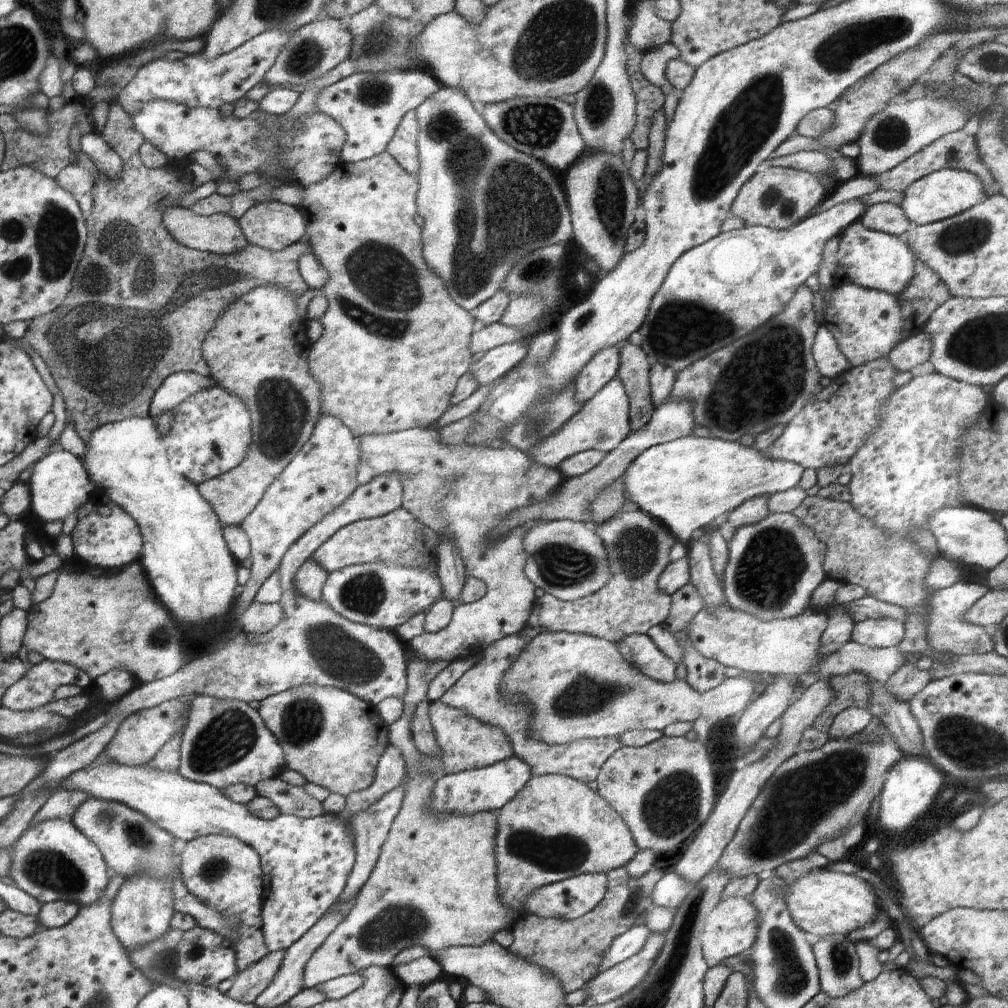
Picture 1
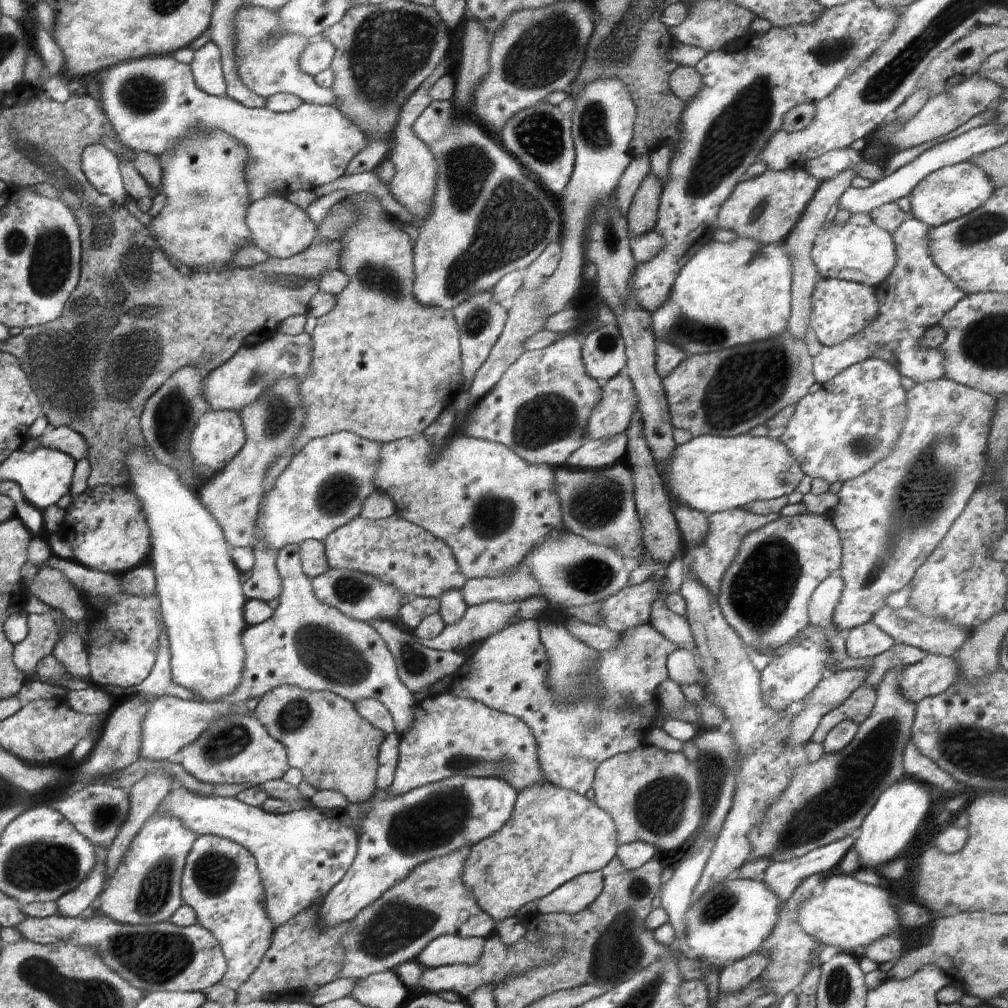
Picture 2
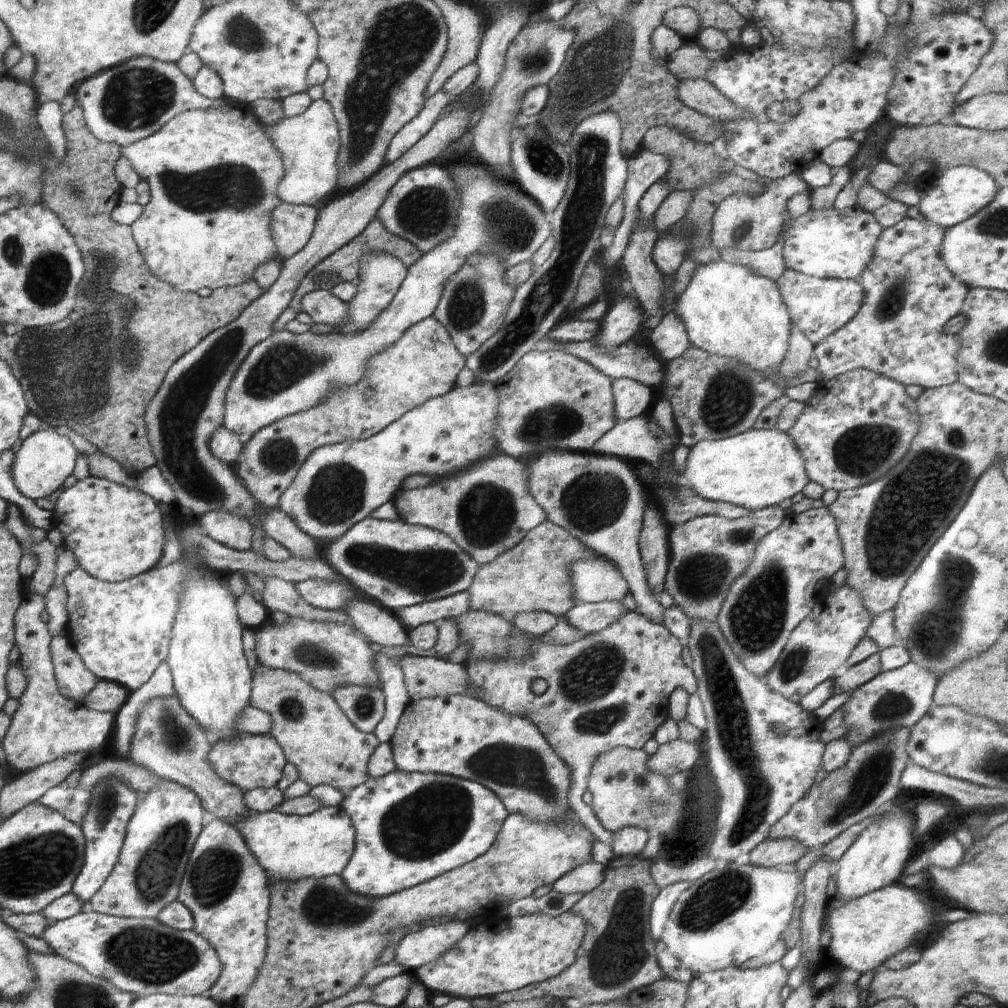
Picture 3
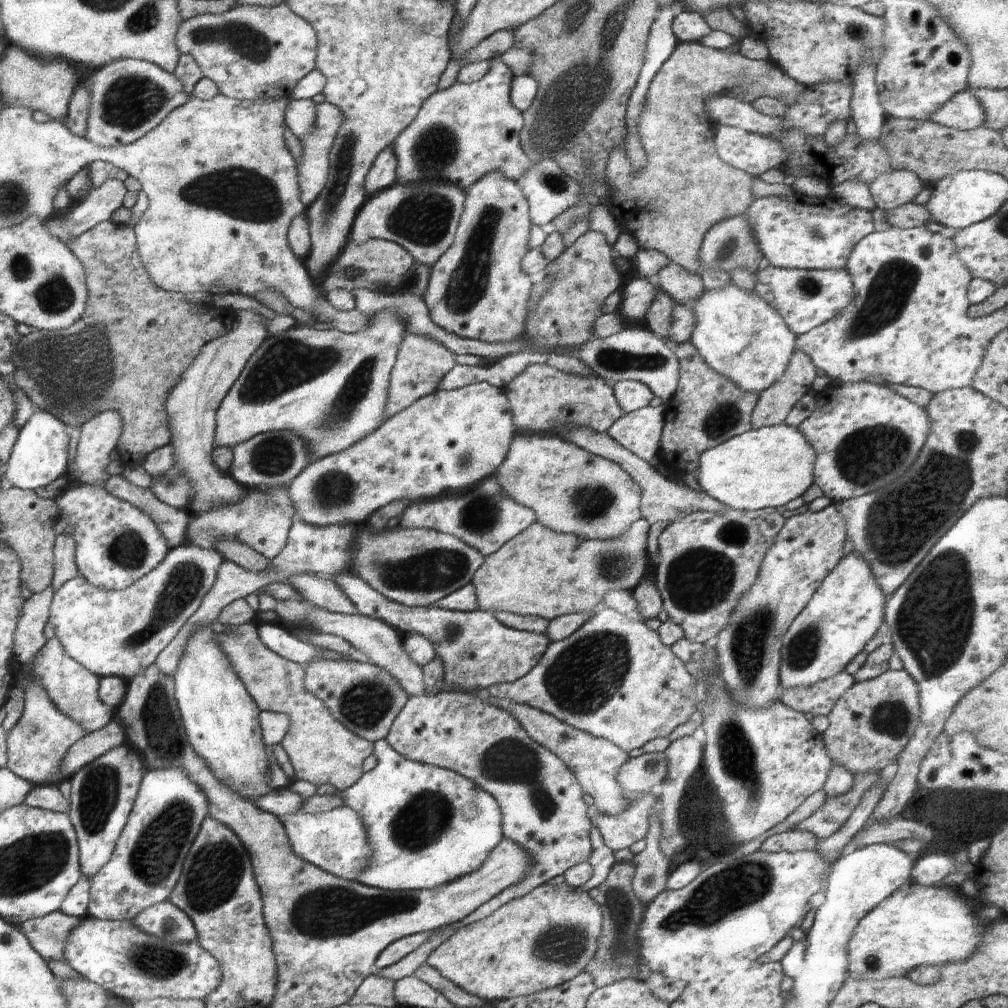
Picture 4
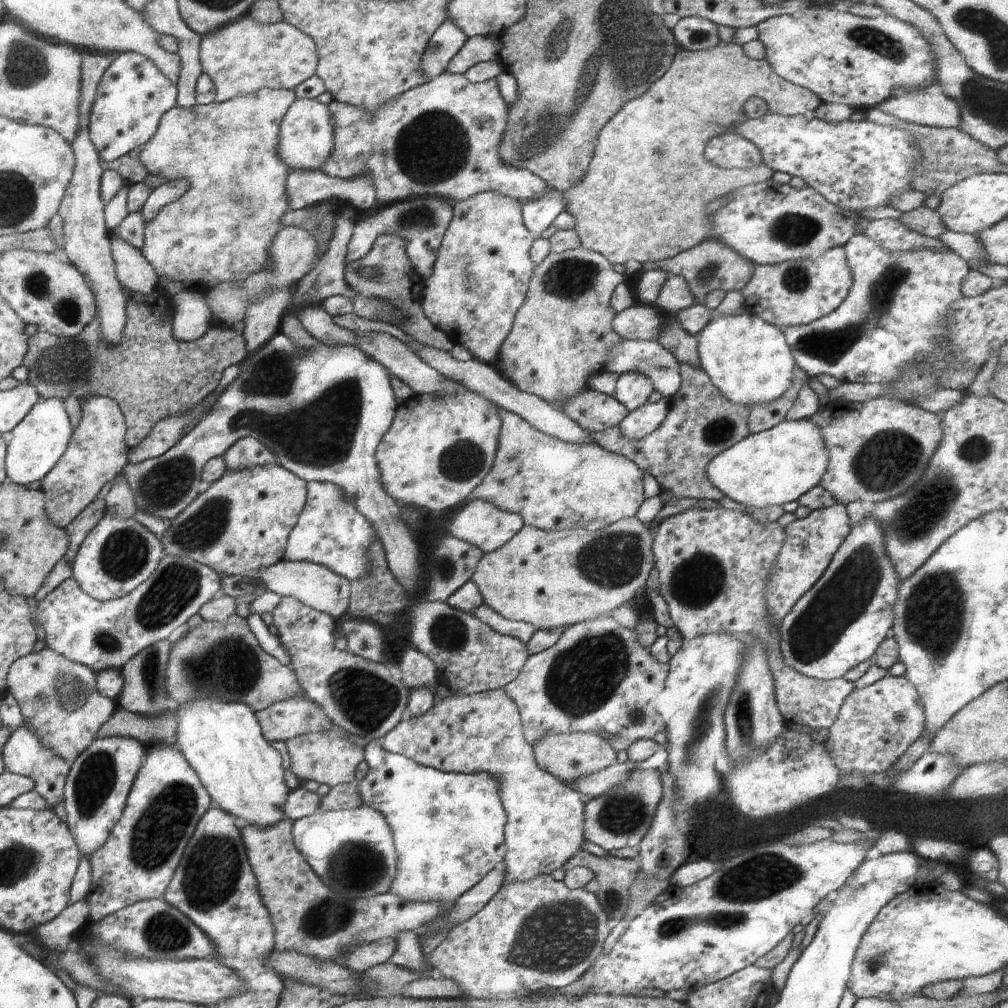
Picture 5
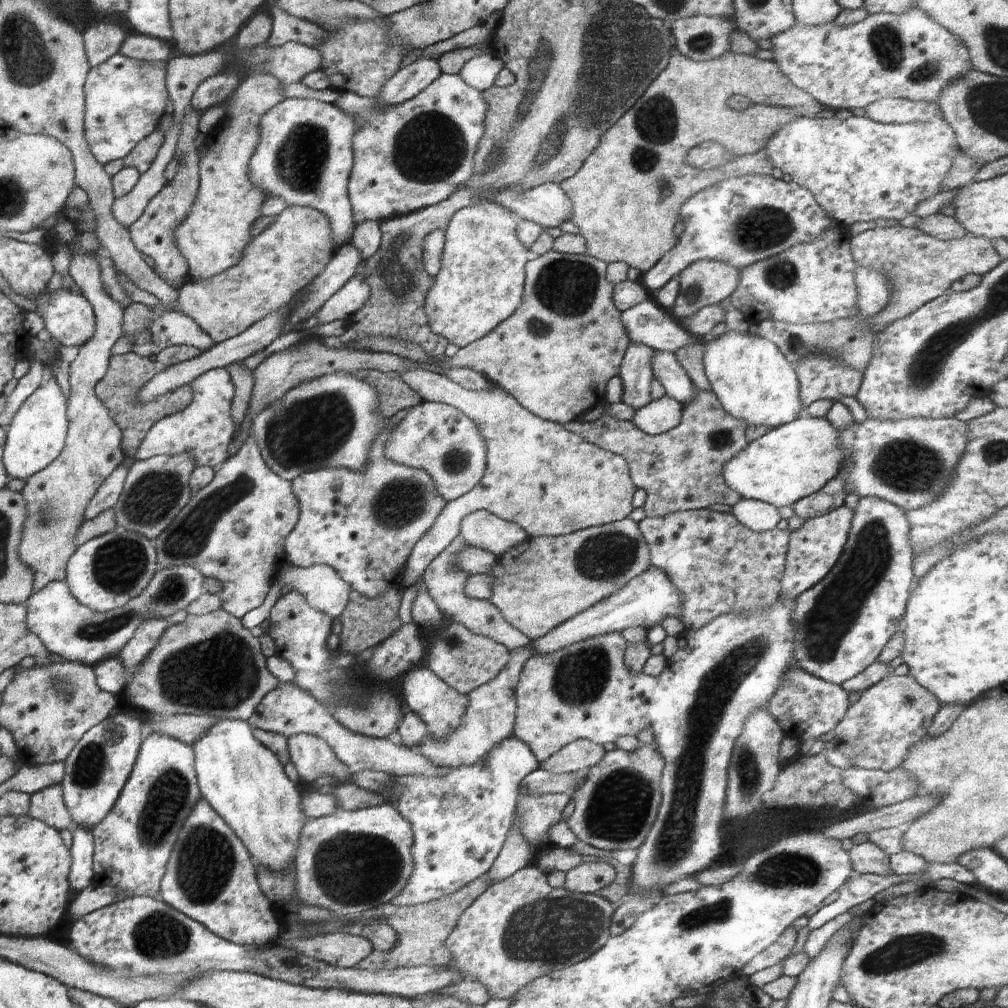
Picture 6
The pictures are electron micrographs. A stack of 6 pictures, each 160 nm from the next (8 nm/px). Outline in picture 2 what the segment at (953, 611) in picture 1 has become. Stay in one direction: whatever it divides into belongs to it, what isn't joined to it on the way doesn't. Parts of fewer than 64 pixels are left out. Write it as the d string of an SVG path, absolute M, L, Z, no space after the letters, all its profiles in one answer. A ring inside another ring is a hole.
M886 605L882 610L874 614L870 622L881 628L885 633L888 633L896 643L915 646L927 652L928 655L952 657L971 634L968 632L968 629L950 624L938 616L921 615L911 605L906 605L896 610Z

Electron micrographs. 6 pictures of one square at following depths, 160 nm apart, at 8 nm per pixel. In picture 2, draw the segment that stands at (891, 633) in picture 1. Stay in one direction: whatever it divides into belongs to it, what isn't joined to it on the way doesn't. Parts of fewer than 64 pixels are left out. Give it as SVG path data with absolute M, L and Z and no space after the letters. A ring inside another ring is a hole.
M872 622L848 630L845 641L847 655L853 659L873 659L896 643L888 633Z

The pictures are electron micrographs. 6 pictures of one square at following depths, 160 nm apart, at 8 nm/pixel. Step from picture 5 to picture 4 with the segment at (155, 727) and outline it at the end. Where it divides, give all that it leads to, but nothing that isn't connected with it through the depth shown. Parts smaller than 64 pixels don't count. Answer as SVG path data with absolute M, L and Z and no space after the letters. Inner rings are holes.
M113 718L104 728L86 733L79 738L64 755L61 764L63 778L68 780L79 768L98 758L104 751L120 746L126 741L125 730Z

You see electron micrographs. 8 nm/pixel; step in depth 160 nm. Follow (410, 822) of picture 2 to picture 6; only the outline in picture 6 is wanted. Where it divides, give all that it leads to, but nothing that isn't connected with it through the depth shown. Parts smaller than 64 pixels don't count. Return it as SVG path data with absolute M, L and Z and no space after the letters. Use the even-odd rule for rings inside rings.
M512 734L502 743L492 747L483 759L470 766L444 770L440 775L431 777L393 777L397 781L394 802L391 803L386 794L382 796L412 823L414 838L411 851L415 867L410 880L391 903L402 906L427 903L459 891L475 878L487 873L515 820L520 783L527 774L539 766L540 763L529 744Z

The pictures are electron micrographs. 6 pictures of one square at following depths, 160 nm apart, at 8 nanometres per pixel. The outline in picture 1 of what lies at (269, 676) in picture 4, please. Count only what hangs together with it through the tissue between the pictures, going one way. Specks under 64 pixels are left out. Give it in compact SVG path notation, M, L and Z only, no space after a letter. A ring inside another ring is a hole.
M308 684L264 698L258 712L284 752L285 769L300 772L308 783L346 797L352 792L365 790L374 782L382 752L389 746L389 731L378 721L374 706L366 700L342 688Z

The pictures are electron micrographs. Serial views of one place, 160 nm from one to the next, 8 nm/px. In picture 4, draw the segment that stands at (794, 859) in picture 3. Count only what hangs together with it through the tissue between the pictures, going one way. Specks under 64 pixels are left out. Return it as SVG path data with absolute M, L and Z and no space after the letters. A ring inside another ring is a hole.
M791 829L781 834L768 837L758 851L777 853L780 851L803 851L816 848L818 838L814 833Z

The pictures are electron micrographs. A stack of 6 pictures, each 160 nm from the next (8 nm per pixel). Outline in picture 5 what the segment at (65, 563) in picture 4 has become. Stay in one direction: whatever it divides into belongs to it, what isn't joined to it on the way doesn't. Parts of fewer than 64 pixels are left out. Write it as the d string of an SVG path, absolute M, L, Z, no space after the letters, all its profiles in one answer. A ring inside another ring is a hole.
M95 500L73 523L68 524L64 528L68 534L68 548L67 555L64 557L69 563L74 560L80 544L84 538L90 533L90 530L100 522L100 518L105 514L105 500Z

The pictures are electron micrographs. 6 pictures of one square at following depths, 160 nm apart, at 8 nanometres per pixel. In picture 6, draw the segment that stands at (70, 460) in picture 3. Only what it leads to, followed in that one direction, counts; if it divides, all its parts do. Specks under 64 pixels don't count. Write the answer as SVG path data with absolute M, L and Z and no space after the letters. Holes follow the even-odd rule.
M44 363L44 382L24 401L10 417L4 464L13 479L28 480L35 472L44 470L60 456L66 444L69 428L68 401L56 383L53 366Z

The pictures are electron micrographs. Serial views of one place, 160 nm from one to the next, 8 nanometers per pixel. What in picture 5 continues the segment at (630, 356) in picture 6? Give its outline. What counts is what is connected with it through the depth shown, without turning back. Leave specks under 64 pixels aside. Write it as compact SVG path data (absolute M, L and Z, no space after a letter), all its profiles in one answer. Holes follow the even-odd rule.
M624 372L617 378L612 396L630 412L647 404L653 392L652 382L644 374Z

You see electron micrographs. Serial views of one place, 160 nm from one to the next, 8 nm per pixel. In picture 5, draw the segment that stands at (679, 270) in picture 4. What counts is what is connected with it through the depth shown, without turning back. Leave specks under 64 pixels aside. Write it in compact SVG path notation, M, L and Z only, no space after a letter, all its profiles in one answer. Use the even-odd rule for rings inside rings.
M668 275L656 300L656 307L663 314L676 316L680 310L696 304L694 292L688 288L684 276Z

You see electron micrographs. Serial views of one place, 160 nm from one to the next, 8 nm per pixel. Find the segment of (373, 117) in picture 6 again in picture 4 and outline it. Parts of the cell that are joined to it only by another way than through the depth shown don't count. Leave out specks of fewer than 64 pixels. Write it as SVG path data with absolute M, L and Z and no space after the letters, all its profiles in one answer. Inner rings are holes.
M499 58L490 62L489 71L476 82L461 83L457 80L445 89L437 88L436 92L424 99L412 122L389 144L397 160L395 173L398 183L442 181L465 191L480 177L499 172L519 184L532 163L520 146L519 132L524 126L522 113L514 108L510 100L514 74ZM325 101L316 106L316 122L313 132L302 140L303 150L299 159L299 189L302 193L302 201L307 206L316 200L320 191L324 188L329 173L329 154L338 129L345 119L344 113L339 106Z

